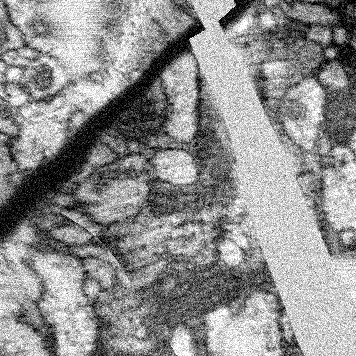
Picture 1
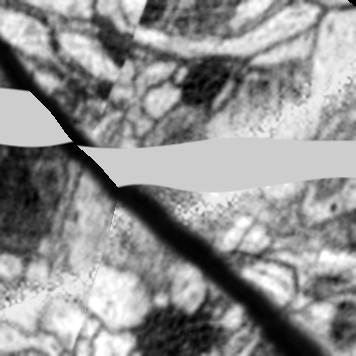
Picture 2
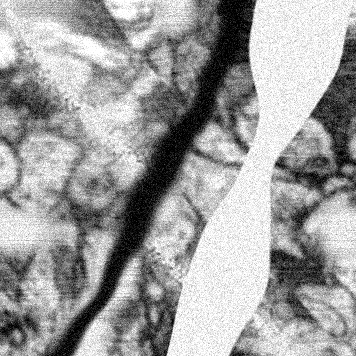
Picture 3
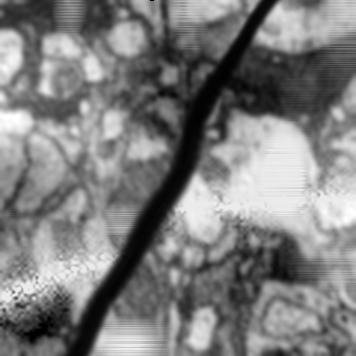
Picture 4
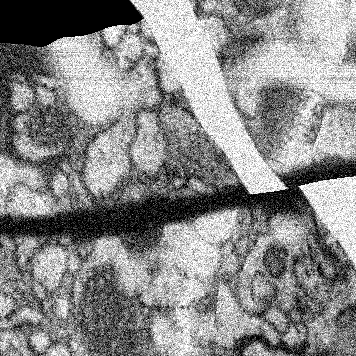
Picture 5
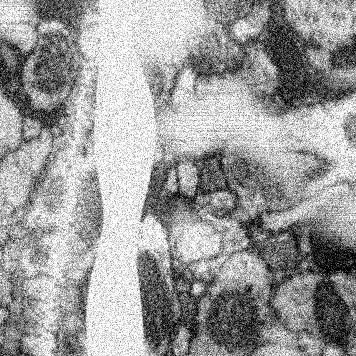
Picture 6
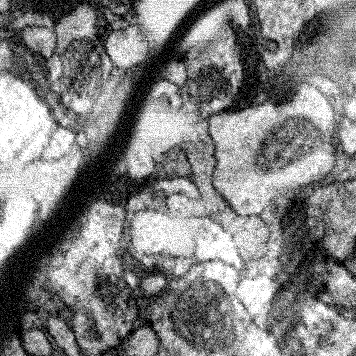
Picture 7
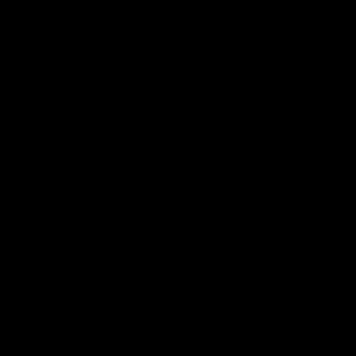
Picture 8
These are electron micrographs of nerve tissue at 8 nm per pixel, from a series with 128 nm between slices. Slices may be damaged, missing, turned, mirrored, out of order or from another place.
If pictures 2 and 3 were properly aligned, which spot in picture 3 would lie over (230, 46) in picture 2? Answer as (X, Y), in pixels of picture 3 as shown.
(161, 304)

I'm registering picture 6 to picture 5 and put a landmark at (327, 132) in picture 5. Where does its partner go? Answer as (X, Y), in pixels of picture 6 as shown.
(343, 124)

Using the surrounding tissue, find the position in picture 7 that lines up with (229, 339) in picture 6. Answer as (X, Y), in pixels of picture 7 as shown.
(203, 333)

